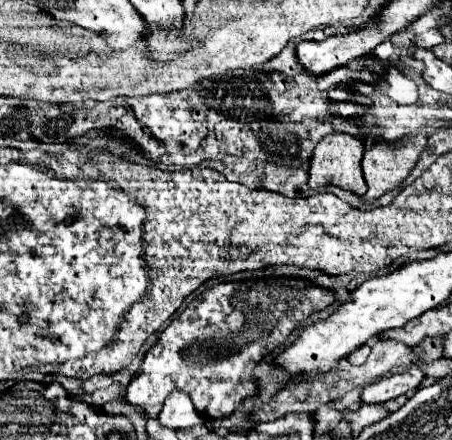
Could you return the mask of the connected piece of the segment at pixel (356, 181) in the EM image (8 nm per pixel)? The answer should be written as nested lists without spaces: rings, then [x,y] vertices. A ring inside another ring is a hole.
[[[346,135],[324,137],[314,149],[314,157],[308,171],[308,187],[318,189],[322,185],[336,185],[362,197],[366,193],[366,183],[362,181],[362,169],[360,169],[362,153],[364,153],[364,145],[356,137],[346,137]]]

